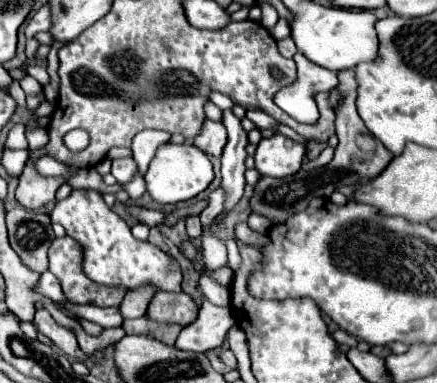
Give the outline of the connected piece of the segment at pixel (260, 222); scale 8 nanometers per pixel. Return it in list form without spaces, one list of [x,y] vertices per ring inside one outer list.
[[[251,214],[249,220],[247,220],[247,224],[249,224],[251,230],[261,232],[261,234],[267,234],[267,230],[271,228],[271,222],[265,216],[261,216],[261,214]]]

